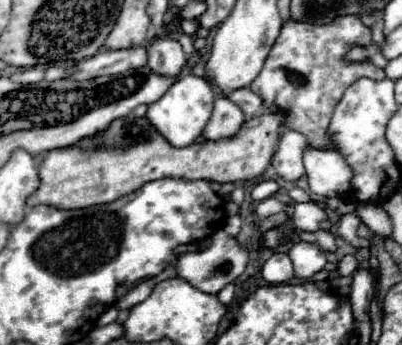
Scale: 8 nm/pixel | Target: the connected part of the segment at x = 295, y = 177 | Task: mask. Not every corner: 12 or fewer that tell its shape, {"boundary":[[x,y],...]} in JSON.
{"boundary":[[283,129],[273,169],[285,181],[305,175],[303,133]]}

